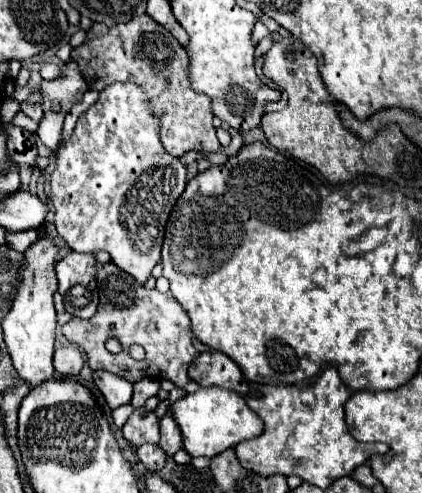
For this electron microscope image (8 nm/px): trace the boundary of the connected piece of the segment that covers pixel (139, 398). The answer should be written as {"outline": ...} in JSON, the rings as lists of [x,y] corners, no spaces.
{"outline":[[[139,379],[139,381],[133,385],[131,405],[133,405],[133,407],[143,407],[149,397],[157,395],[157,391],[159,391],[159,379]]]}

